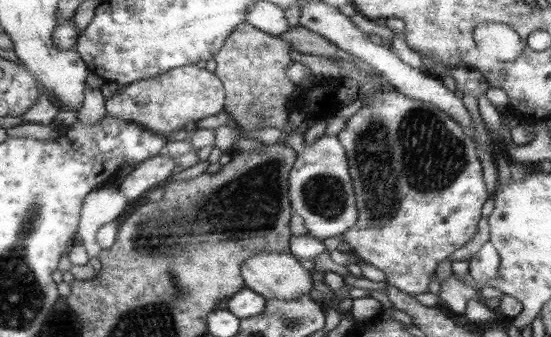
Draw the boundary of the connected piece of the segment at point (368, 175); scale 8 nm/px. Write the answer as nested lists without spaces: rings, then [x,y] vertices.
[[[378,75],[374,83],[376,86],[359,85],[358,99],[365,103],[336,135],[349,160],[357,221],[345,233],[320,241],[329,252],[337,251],[337,247],[345,243],[363,262],[380,269],[387,284],[413,297],[427,291],[429,279],[434,279],[433,269],[439,261],[448,259],[449,253],[474,238],[481,220],[483,201],[488,197],[475,145],[465,137],[455,120],[431,103],[401,95],[383,76]]]

